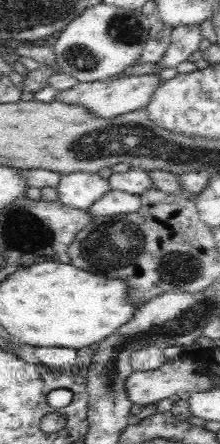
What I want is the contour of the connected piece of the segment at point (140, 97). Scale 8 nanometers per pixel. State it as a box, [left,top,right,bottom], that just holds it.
[54,74,161,119]

